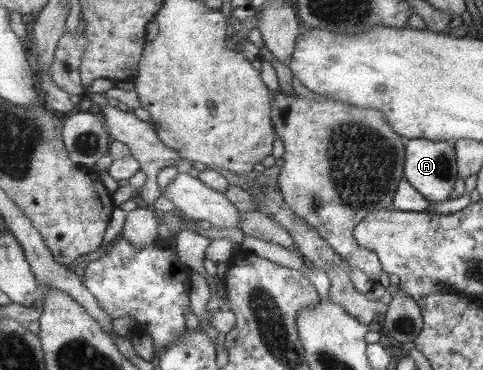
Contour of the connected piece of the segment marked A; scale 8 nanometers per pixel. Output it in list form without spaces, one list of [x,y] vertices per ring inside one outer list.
[[[415,138],[407,140],[405,180],[425,200],[441,201],[455,194],[455,179],[459,178],[458,158],[455,158],[453,143],[447,140],[425,140]]]

